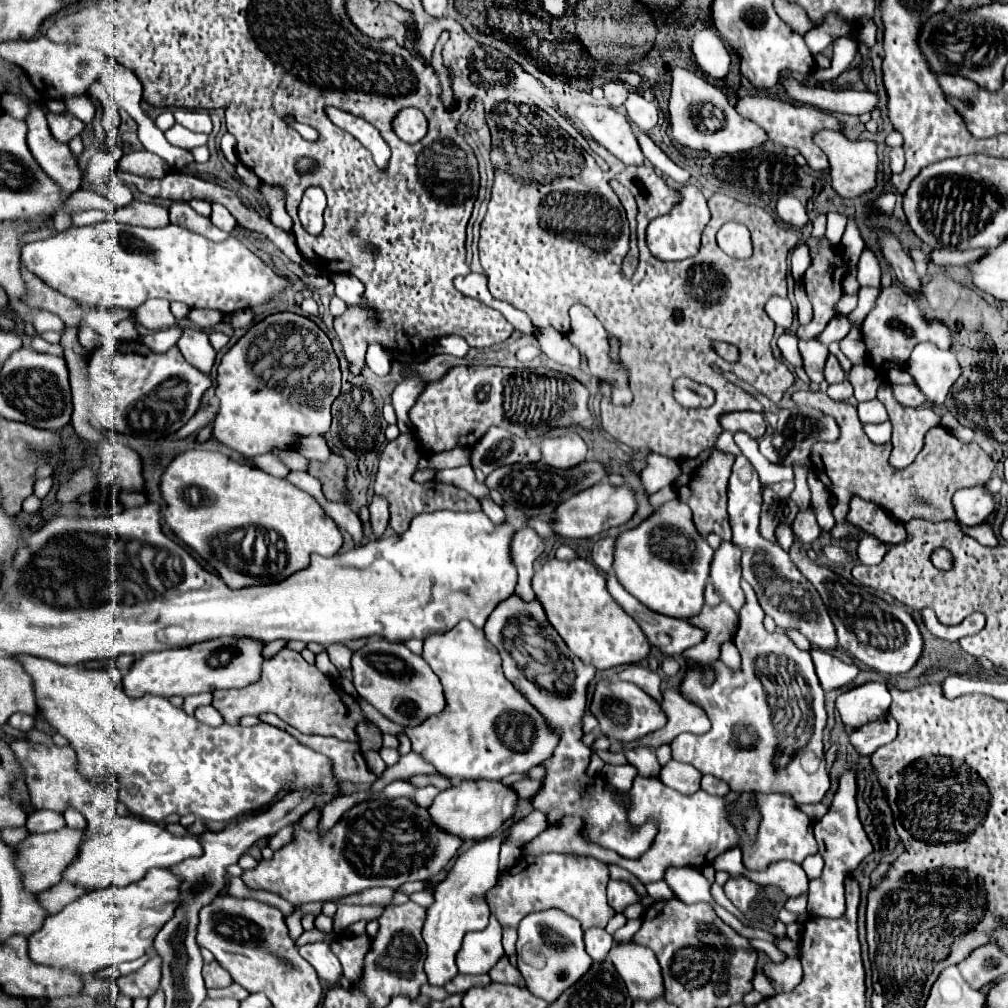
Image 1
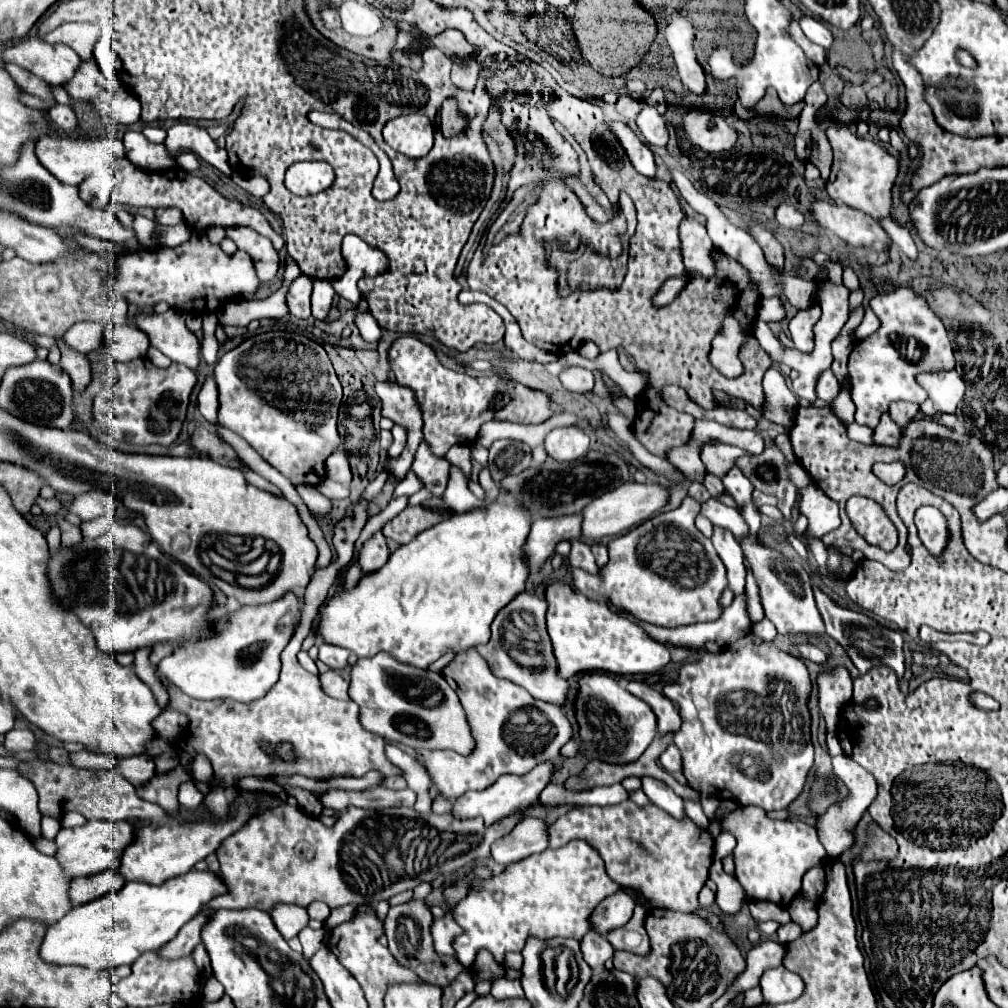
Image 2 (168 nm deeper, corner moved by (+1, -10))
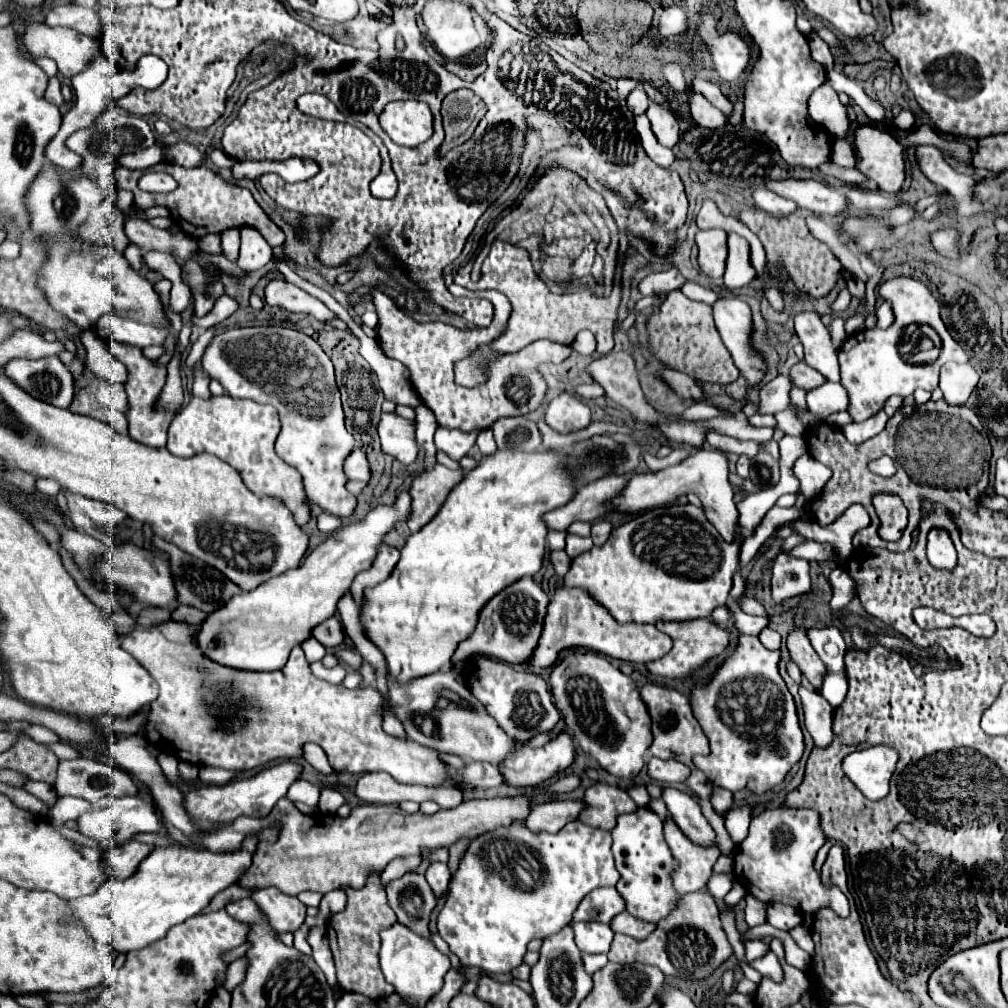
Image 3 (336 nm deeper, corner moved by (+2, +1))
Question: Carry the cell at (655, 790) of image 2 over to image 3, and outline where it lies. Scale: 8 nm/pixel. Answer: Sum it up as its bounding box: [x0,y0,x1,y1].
[661,786,715,846]

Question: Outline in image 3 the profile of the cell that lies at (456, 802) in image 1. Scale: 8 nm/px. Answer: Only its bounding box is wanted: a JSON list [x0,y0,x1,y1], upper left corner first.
[497,734,575,786]

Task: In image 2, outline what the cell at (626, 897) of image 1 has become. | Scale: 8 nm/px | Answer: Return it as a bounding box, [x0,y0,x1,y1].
[592,891,636,935]

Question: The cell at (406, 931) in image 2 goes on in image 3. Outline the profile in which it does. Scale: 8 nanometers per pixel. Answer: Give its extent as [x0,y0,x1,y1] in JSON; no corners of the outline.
[387,874,437,938]

